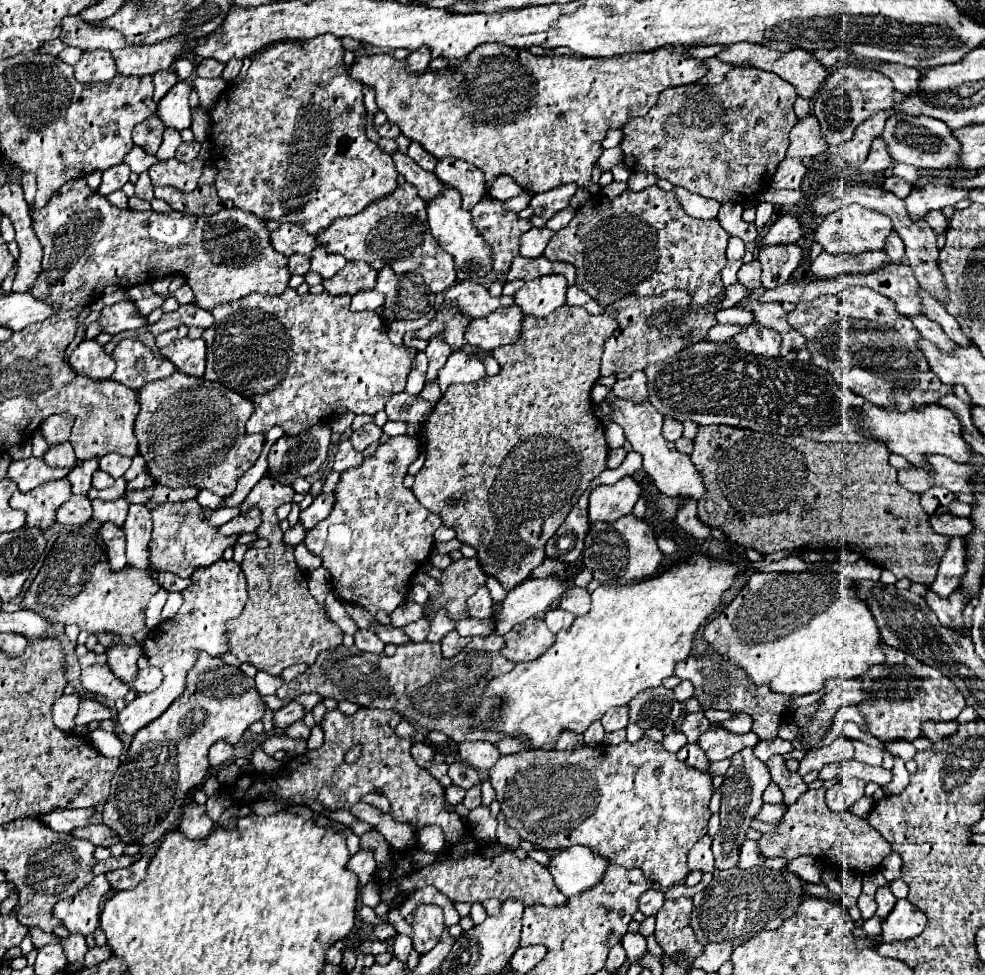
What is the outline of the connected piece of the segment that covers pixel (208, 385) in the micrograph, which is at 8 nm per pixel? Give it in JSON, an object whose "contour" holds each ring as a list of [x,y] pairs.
{"contour":[[[174,372],[138,390],[140,412],[134,420],[138,454],[144,456],[152,478],[168,488],[200,486],[218,496],[230,496],[236,482],[258,460],[264,436],[246,434],[246,420],[254,412],[250,400],[204,378]]]}

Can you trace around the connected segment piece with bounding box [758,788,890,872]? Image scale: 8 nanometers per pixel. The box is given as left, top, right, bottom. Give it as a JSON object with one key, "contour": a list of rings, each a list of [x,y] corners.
{"contour":[[[824,788],[808,790],[796,804],[788,806],[780,828],[774,834],[764,834],[758,840],[760,852],[766,858],[782,856],[788,860],[802,854],[812,854],[814,858],[842,862],[846,868],[858,872],[874,870],[882,862],[882,858],[890,854],[890,844],[864,818],[858,818],[851,812],[830,812],[830,808],[824,802],[824,792]]]}

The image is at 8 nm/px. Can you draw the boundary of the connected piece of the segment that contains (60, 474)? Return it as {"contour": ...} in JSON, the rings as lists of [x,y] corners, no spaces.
{"contour":[[[30,456],[26,460],[16,460],[8,468],[8,478],[12,478],[18,484],[20,492],[28,492],[48,480],[66,478],[68,474],[70,474],[68,468],[52,468],[44,462],[44,458],[36,456]]]}

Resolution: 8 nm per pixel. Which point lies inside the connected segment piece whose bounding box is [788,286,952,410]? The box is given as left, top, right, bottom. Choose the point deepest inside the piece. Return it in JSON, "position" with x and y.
{"position":[857,336]}

